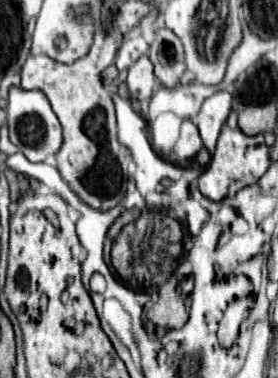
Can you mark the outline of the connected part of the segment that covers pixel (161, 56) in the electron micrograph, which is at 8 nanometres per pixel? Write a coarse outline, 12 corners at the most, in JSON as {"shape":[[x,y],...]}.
{"shape":[[159,29],[149,59],[161,85],[173,89],[185,71],[183,45]]}

